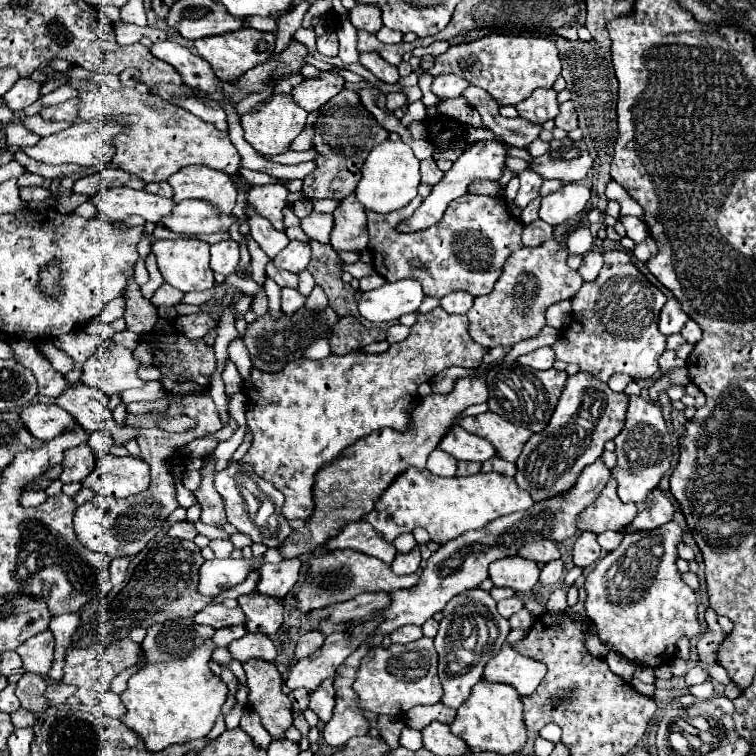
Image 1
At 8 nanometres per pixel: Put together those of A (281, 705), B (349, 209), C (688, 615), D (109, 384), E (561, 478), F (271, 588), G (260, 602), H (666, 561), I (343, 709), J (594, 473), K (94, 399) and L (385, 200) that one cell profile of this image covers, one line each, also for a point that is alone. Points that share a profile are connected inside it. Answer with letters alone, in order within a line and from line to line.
A
B
C H
D
E
F
G
I
J
K
L

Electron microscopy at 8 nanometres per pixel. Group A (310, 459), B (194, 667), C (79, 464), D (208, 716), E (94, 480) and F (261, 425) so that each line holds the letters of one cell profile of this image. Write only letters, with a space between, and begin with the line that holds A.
A F
B D
C
E

